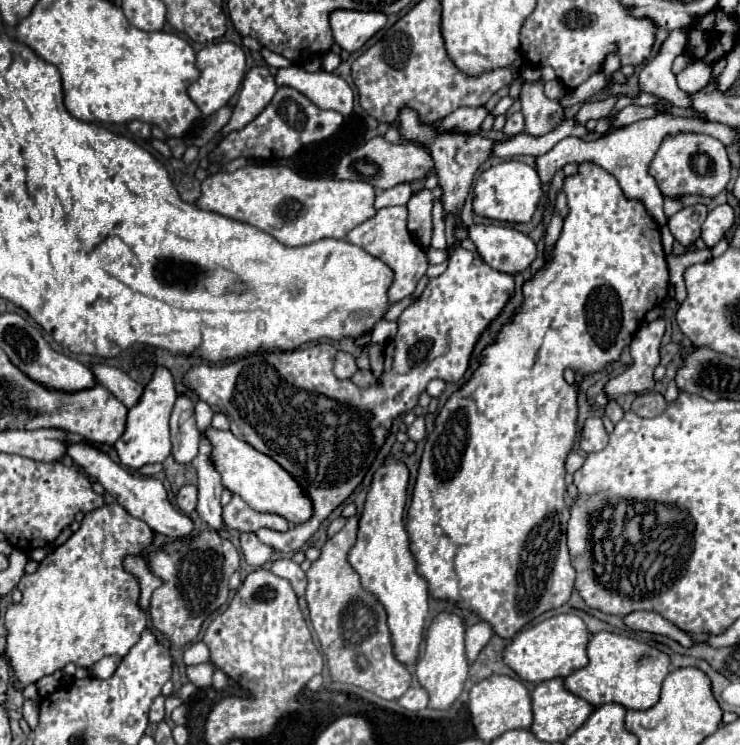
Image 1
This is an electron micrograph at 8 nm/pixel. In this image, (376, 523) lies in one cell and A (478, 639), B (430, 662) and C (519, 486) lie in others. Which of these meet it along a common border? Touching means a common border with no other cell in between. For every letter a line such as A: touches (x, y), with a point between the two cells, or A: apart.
A: apart
B: touches (421, 646)
C: touches (412, 552)

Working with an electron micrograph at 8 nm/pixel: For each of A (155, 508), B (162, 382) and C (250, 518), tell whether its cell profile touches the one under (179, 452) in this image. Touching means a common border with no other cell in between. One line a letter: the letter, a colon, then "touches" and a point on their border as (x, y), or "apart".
A: apart
B: touches (169, 424)
C: apart

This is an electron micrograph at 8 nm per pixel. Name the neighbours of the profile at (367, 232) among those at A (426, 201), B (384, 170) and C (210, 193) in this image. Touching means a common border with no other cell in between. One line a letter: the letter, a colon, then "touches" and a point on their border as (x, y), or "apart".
A: touches (410, 232)
B: apart
C: touches (360, 223)

